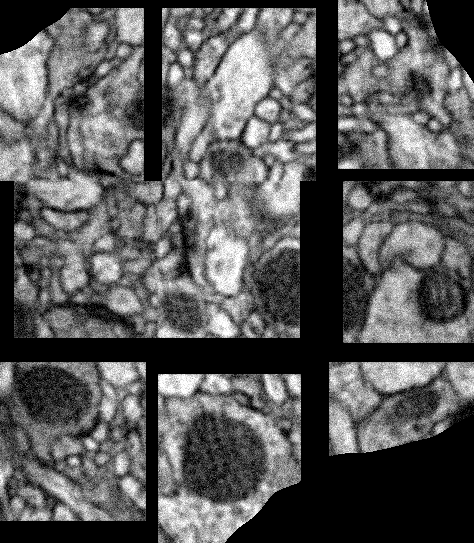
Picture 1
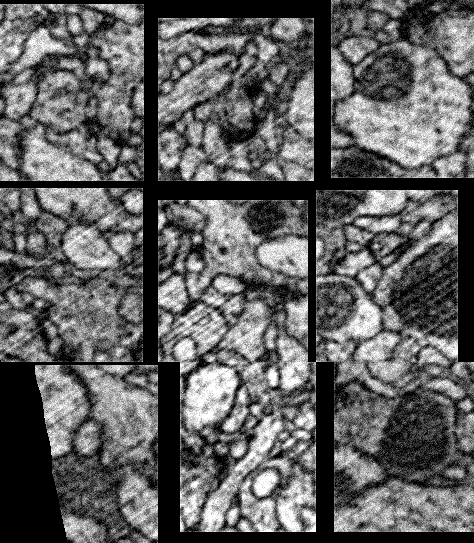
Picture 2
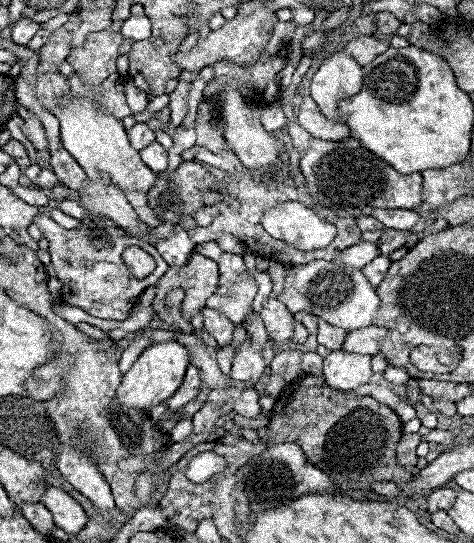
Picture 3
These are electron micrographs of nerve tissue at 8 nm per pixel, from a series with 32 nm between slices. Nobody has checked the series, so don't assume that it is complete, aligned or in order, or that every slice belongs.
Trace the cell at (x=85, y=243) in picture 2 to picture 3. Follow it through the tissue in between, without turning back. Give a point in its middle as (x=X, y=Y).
(x=108, y=202)

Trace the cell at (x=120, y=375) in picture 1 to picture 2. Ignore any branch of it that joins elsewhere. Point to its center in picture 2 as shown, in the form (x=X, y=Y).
(x=388, y=362)

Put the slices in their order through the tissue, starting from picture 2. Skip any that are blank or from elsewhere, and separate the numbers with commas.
2, 3, 1

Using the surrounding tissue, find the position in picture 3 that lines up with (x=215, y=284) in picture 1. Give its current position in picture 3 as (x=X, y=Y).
(x=317, y=246)

